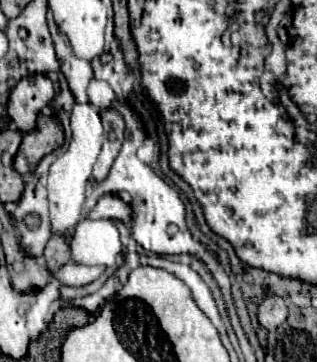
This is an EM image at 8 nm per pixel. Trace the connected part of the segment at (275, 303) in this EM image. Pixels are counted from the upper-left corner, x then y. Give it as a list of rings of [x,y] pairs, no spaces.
[[[266,295],[258,307],[258,321],[266,329],[276,329],[288,317],[288,305],[278,295]]]

